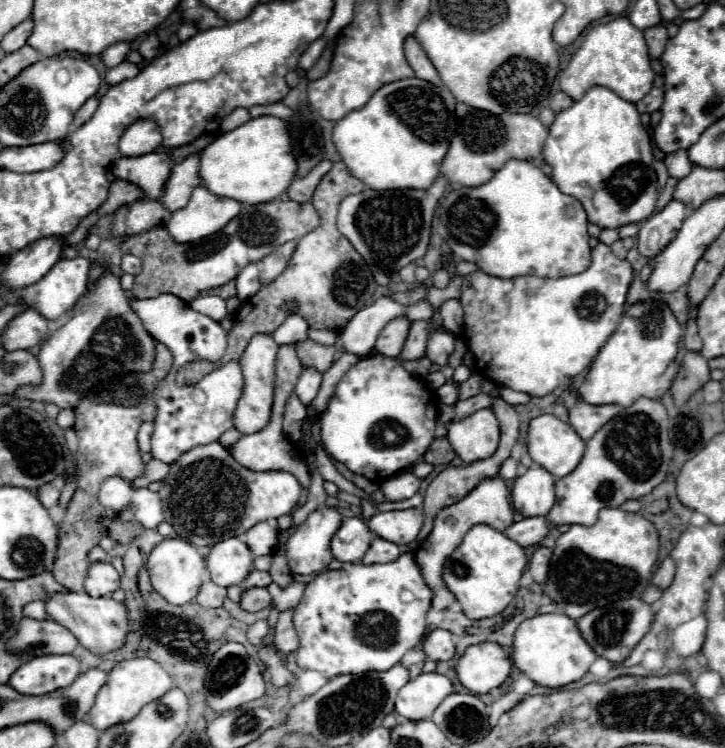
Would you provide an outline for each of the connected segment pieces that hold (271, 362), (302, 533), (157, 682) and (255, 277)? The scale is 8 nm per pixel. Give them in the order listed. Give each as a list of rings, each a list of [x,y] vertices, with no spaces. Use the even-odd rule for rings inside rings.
[[[255,335],[239,359],[239,365],[241,365],[243,377],[245,377],[245,387],[243,387],[243,395],[241,395],[235,415],[233,415],[233,427],[241,433],[257,433],[259,429],[263,429],[267,425],[267,421],[271,417],[277,349],[279,349],[279,345],[273,341],[271,335]]]
[[[321,507],[311,511],[309,517],[295,527],[293,535],[289,533],[285,541],[285,557],[291,573],[315,575],[331,563],[333,555],[329,543],[341,521],[337,509]]]
[[[135,657],[135,659],[121,661],[121,663],[117,663],[117,667],[113,667],[109,671],[107,683],[99,689],[95,705],[89,711],[89,721],[101,731],[109,729],[117,723],[131,721],[141,711],[143,705],[161,699],[171,687],[173,687],[171,677],[157,661],[147,659],[147,657]]]
[[[249,263],[247,267],[243,267],[235,281],[237,281],[237,297],[239,297],[241,301],[253,297],[253,295],[261,289],[261,283],[259,283],[259,267],[257,267],[257,263]]]

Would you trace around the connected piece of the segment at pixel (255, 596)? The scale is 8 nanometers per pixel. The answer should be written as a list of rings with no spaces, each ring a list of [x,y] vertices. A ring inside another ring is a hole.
[[[253,587],[253,589],[247,589],[243,593],[243,599],[241,599],[241,607],[245,611],[251,611],[251,613],[257,613],[265,607],[271,605],[271,595],[267,591],[267,587]]]

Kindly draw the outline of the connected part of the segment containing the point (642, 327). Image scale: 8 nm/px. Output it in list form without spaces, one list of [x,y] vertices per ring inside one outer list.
[[[661,303],[661,309],[655,309],[655,313],[651,305],[633,305],[591,363],[587,377],[579,387],[579,395],[591,405],[615,403],[621,407],[633,405],[639,397],[661,399],[671,383],[671,379],[661,379],[661,375],[675,359],[679,351],[679,339],[681,325],[675,321],[667,305]]]

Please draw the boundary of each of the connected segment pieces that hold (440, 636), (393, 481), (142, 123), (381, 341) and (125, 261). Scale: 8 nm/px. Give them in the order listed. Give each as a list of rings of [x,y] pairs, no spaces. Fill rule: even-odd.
[[[435,629],[423,639],[423,653],[433,661],[447,661],[455,655],[453,635],[445,629]]]
[[[401,471],[401,473],[393,475],[393,477],[389,477],[381,485],[381,491],[385,493],[387,501],[403,501],[403,499],[413,497],[419,491],[419,485],[421,485],[419,477],[415,477],[409,471]]]
[[[139,119],[125,129],[119,139],[121,155],[153,153],[163,143],[159,125],[153,119]]]
[[[403,317],[389,321],[383,327],[383,331],[379,333],[379,339],[375,343],[375,351],[385,357],[397,357],[405,345],[409,325],[411,325],[409,319],[403,319]]]
[[[123,255],[123,259],[121,259],[121,269],[123,269],[123,273],[137,275],[137,273],[141,271],[141,259],[137,259],[135,255]]]

